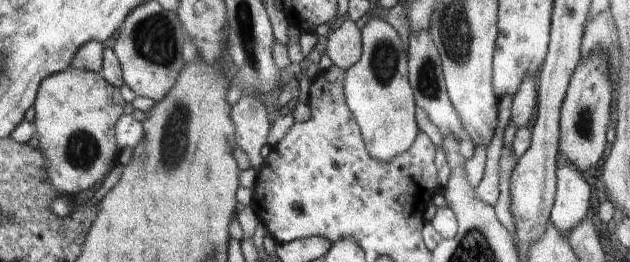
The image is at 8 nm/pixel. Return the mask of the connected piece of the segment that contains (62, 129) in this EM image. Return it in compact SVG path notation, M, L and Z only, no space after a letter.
M68 67L60 73L45 77L39 85L35 102L35 118L32 122L41 152L47 161L47 174L56 193L74 196L84 189L100 187L110 171L117 165L120 147L116 141L115 125L124 114L126 102L120 90L112 87L101 73Z

